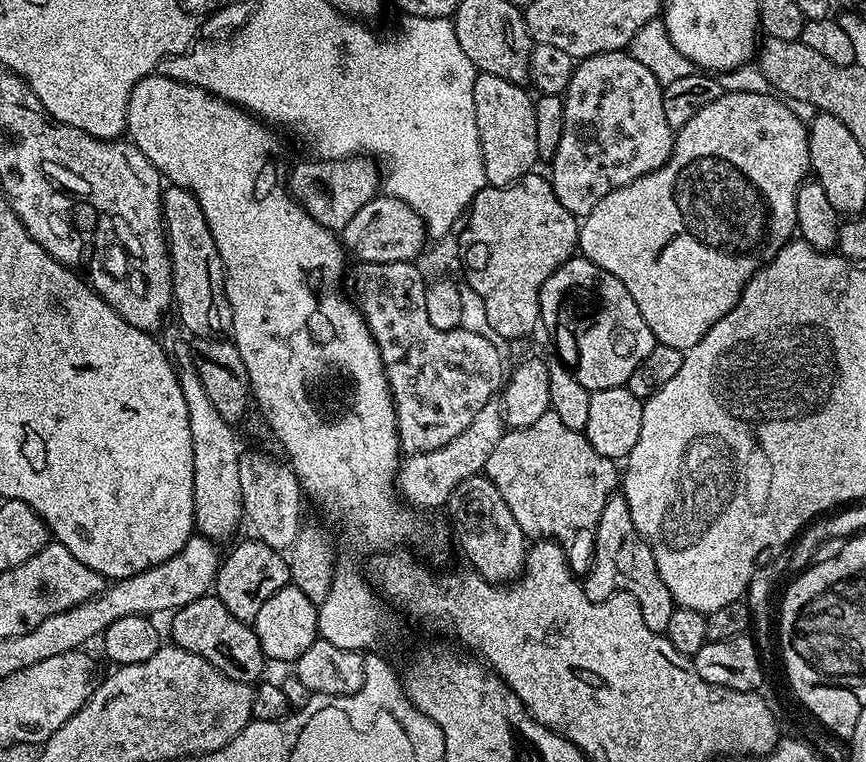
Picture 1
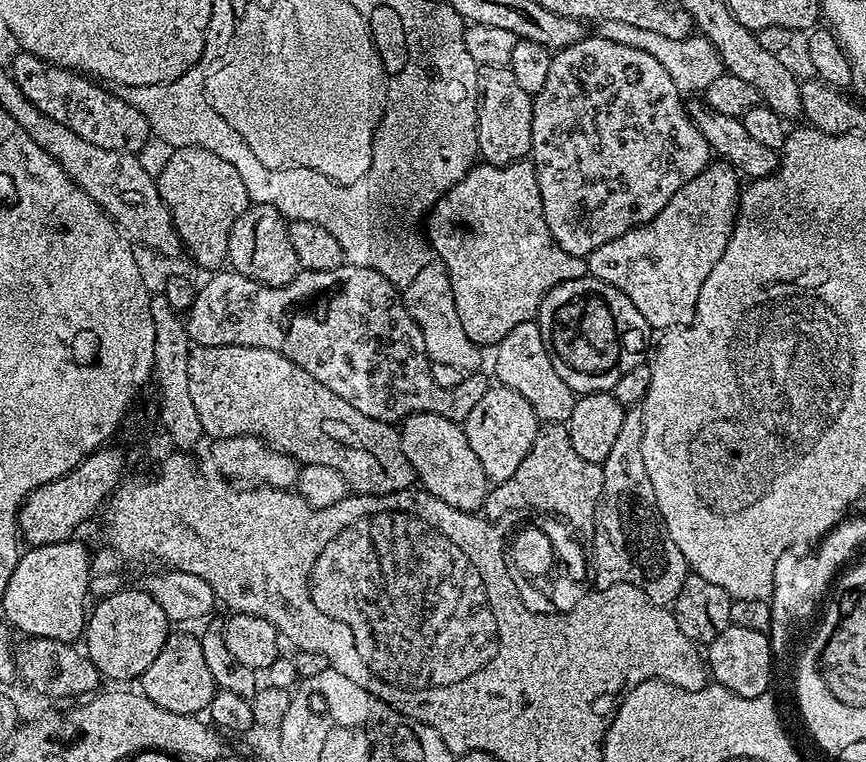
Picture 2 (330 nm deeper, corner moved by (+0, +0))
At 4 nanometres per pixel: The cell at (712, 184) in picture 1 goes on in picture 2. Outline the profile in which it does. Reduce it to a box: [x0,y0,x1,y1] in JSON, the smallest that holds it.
[587,162,742,330]

